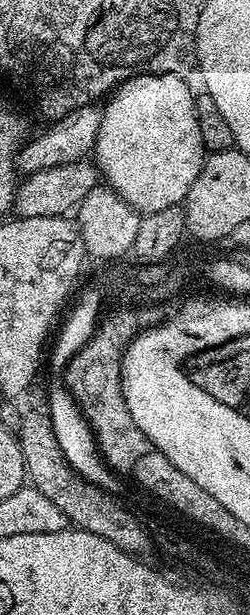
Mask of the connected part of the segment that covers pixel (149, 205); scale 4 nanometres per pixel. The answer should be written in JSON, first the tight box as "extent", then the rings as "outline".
{"extent":[91,74,207,216],"outline":[[[136,74],[108,95],[106,106],[101,110],[101,127],[91,151],[97,173],[104,185],[142,216],[181,206],[207,157],[203,136],[199,136],[199,120],[193,103],[195,94],[189,91],[185,80],[179,74]]]}

